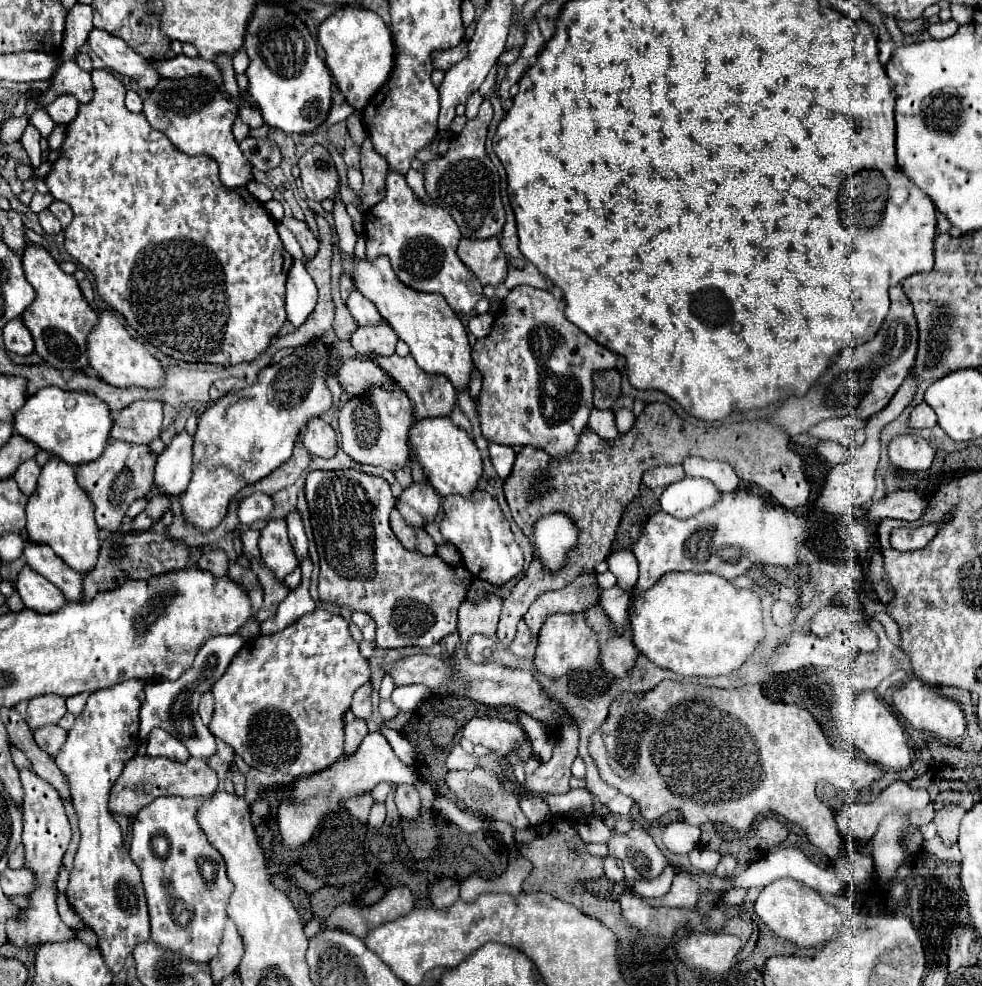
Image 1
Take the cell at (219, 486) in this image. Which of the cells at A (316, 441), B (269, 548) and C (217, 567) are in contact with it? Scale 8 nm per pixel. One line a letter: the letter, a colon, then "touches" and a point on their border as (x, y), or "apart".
A: touches (307, 424)
B: apart
C: apart

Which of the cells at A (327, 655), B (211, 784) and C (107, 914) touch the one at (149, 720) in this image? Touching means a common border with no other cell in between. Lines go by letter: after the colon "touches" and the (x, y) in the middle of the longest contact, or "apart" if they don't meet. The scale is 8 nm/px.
A: touches (228, 665)
B: touches (199, 758)
C: touches (139, 721)

